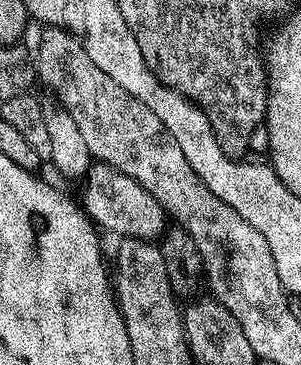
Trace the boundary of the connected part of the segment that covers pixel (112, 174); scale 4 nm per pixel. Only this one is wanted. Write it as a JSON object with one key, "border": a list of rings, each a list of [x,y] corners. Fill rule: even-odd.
{"border":[[[95,162],[87,170],[84,182],[86,188],[80,194],[80,202],[103,232],[154,241],[167,230],[168,212],[158,204],[156,197],[152,197],[152,193],[148,193],[148,189],[144,189],[144,185],[140,185],[140,181],[128,177],[128,173],[120,173],[120,169],[107,163]]]}

